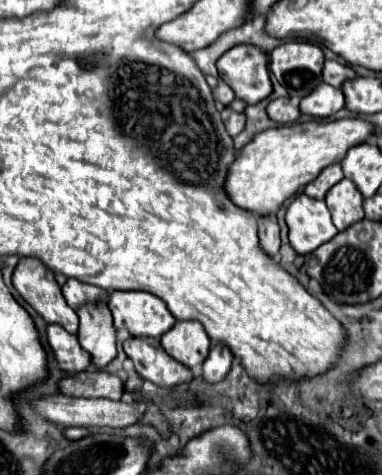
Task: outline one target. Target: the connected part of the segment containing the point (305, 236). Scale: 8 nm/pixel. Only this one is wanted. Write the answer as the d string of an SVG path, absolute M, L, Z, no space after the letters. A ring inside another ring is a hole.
M299 194L287 208L289 242L297 254L309 254L329 242L339 230L331 222L331 212L323 200Z

